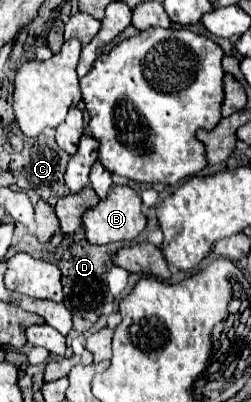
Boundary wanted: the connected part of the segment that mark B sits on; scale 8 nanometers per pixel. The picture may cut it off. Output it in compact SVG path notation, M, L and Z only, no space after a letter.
M112 186L108 198L84 214L84 234L90 244L110 244L122 240L134 240L146 228L146 216L142 214L142 200L130 186Z

